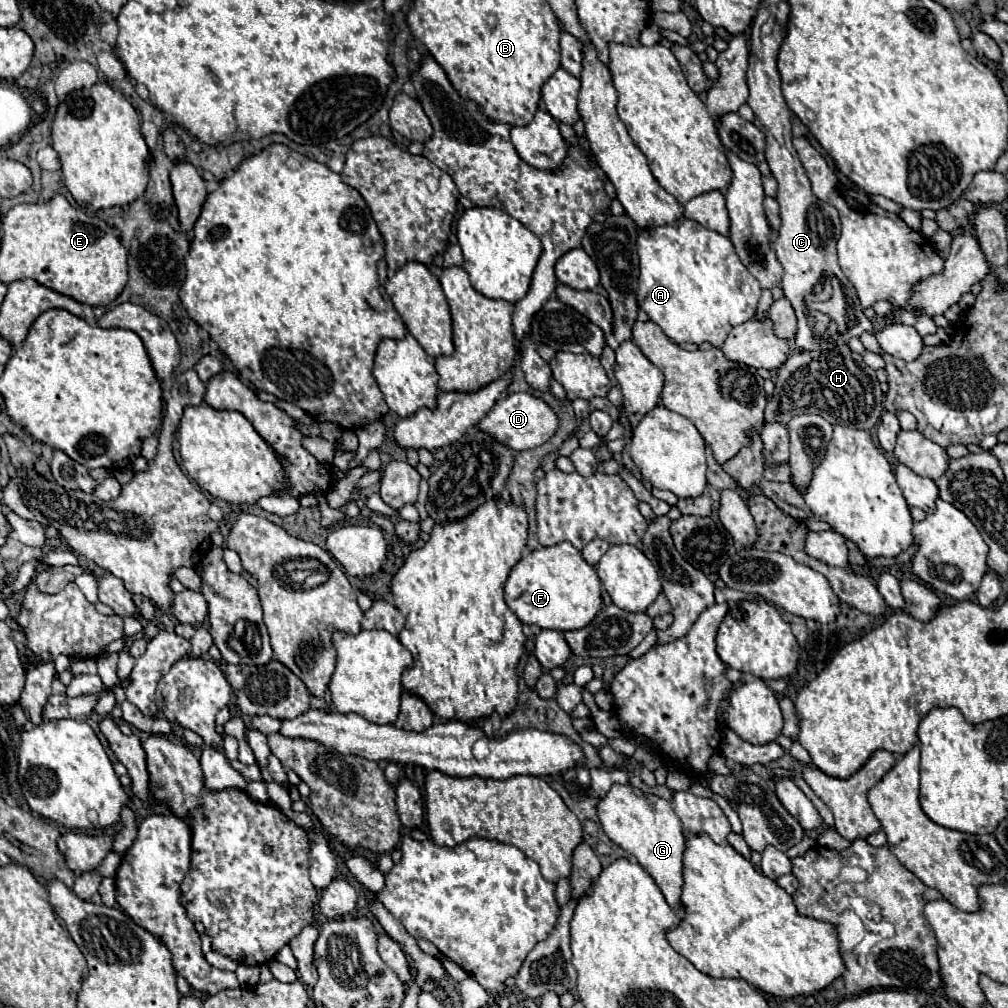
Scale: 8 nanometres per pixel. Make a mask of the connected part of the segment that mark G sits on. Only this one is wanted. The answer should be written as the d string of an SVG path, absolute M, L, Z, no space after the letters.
M613 784L603 800L599 800L597 814L605 834L621 846L625 852L637 858L637 862L651 874L651 878L661 888L667 904L675 912L683 912L683 902L679 900L683 892L683 848L685 832L681 820L675 816L671 802L653 794L641 794L631 786Z

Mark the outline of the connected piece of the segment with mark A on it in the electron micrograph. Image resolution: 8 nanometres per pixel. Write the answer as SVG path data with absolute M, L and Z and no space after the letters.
M679 218L677 224L639 230L637 252L637 304L671 342L709 342L721 348L731 328L755 314L761 296L759 282L735 256L735 248L727 236L719 236L693 220Z

